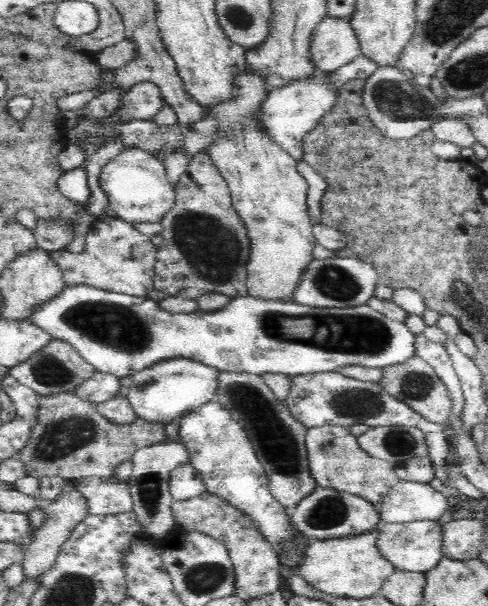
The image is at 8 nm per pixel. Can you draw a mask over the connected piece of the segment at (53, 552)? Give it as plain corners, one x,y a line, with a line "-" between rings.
78,490
64,494
54,503
41,499
40,506
44,508
47,520
43,523
40,530
34,533
32,542
30,542
25,549
25,557
22,564
25,580
39,580
42,575
52,570
52,566
56,564
56,560
60,554
60,549
64,542
68,540
68,536
72,533
74,526
80,524
89,513
87,499
84,497
84,494

